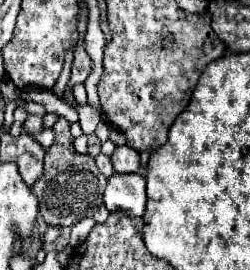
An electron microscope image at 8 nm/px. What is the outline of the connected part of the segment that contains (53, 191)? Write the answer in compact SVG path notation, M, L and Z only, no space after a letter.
M57 117L53 131L55 143L45 153L45 173L31 191L39 199L39 213L47 225L71 227L83 217L93 217L95 209L99 209L99 205L103 203L103 189L107 185L107 179L103 177L103 173L99 173L93 157L79 155L75 151L67 119Z

